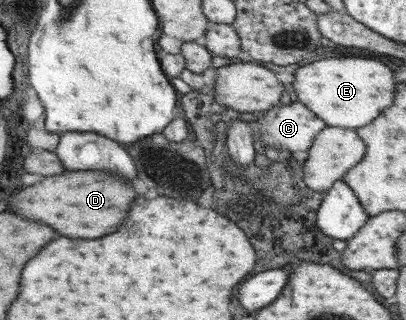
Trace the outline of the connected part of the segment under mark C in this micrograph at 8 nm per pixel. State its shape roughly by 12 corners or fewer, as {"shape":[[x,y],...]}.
{"shape":[[299,102],[265,110],[252,137],[307,150],[326,124]]}

